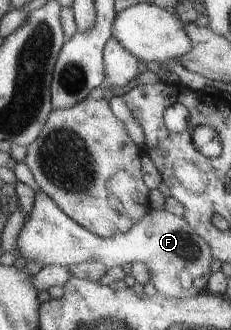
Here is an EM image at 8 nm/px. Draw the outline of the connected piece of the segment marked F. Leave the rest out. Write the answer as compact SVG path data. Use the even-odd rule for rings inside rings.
M40 190L35 195L33 209L17 237L18 257L24 258L26 262L36 261L43 267L68 267L94 260L112 268L140 261L148 266L150 282L164 296L182 300L205 291L212 273L212 250L208 242L194 232L185 218L180 218L166 209L152 208L138 224L131 226L126 234L100 238L64 214L46 192Z

